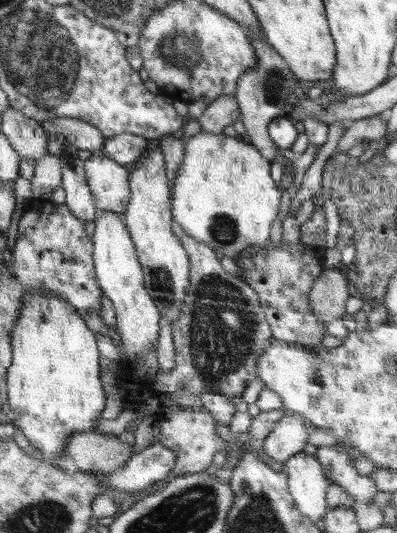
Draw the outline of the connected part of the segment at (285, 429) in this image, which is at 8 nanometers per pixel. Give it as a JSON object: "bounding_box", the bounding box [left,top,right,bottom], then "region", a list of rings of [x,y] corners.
{"bounding_box":[261,408,309,462],"region":[[[287,408],[275,431],[261,442],[264,452],[277,462],[285,462],[307,445],[309,432],[302,416]]]}

